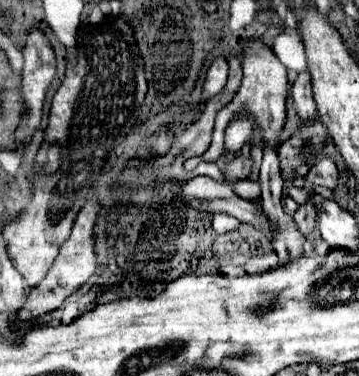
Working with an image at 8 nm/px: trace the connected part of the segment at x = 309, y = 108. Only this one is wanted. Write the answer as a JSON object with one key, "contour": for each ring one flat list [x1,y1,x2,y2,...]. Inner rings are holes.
{"contour":[[301,71,297,75,297,79,293,81,293,87,291,87,291,97,293,97,295,109,301,117,301,121,317,119,317,107,315,107,315,99,313,99,309,71]]}

